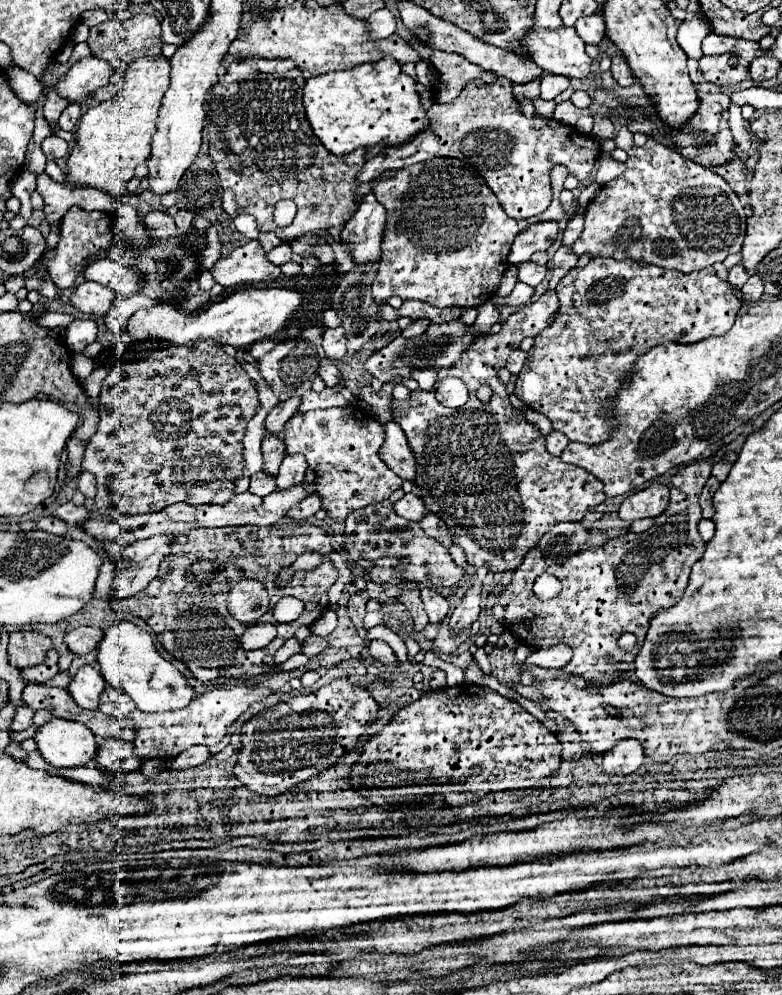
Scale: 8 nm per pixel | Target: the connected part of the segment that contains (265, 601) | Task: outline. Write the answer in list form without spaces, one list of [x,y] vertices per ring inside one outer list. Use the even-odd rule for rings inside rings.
[[[241,580],[229,594],[227,606],[235,620],[253,622],[269,610],[269,594],[257,580]]]

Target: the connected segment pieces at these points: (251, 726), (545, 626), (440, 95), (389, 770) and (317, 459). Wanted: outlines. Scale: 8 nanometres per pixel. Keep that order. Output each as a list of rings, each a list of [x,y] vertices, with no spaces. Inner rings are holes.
[[[347,678],[333,680],[323,688],[329,690],[321,690],[321,694],[325,692],[329,696],[301,694],[287,702],[279,702],[275,708],[269,708],[243,724],[241,730],[251,730],[251,734],[245,732],[247,738],[243,738],[243,748],[239,750],[233,768],[243,786],[261,796],[277,796],[327,770],[343,752],[347,752],[347,748],[351,748],[351,744],[361,740],[361,734],[369,728],[369,720],[379,712],[377,702],[365,688],[351,686]]]
[[[697,460],[677,470],[669,482],[668,507],[647,532],[627,532],[599,548],[579,552],[563,564],[548,566],[539,548],[527,552],[523,564],[515,570],[513,582],[497,598],[493,618],[531,648],[545,648],[559,642],[571,646],[573,660],[565,666],[567,674],[577,674],[587,682],[599,682],[595,678],[601,676],[605,683],[618,678],[633,679],[634,672],[615,672],[619,670],[615,662],[632,663],[639,649],[636,653],[619,650],[617,640],[621,634],[631,632],[637,636],[637,646],[643,644],[649,618],[681,600],[691,566],[705,552],[697,524],[701,520],[699,496],[711,476],[711,466],[713,462],[709,460]],[[546,572],[557,576],[563,584],[559,596],[553,600],[539,600],[531,590],[535,578]]]
[[[441,50],[433,52],[433,68],[439,74],[439,88],[435,94],[435,102],[451,102],[459,96],[463,86],[469,80],[483,80],[485,84],[497,82],[497,76],[493,72],[487,72],[469,60],[463,60],[461,56],[453,56]]]
[[[461,684],[453,688],[435,690],[431,694],[423,694],[417,702],[393,714],[391,721],[364,744],[363,751],[351,768],[349,786],[353,790],[360,790],[362,796],[367,796],[371,805],[381,810],[393,810],[397,806],[409,806],[409,804],[439,808],[443,807],[445,796],[451,800],[451,806],[455,808],[455,806],[473,804],[491,792],[531,788],[533,779],[539,780],[551,776],[559,768],[559,764],[561,764],[561,742],[557,740],[557,736],[551,734],[529,712],[525,712],[517,702],[503,698],[499,692],[491,688]]]
[[[355,406],[295,414],[285,424],[287,454],[303,454],[307,458],[309,470],[317,474],[315,494],[323,500],[321,508],[325,508],[329,518],[337,522],[345,522],[353,510],[387,500],[403,486],[403,480],[379,458],[383,442],[385,428]]]

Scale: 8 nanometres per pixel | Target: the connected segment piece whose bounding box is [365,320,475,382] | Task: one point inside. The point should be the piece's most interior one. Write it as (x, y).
(441, 346)

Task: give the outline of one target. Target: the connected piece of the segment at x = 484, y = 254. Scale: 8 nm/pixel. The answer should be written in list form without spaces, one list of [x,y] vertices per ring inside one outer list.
[[[433,158],[429,162],[397,170],[387,180],[375,178],[371,182],[371,192],[387,208],[383,260],[371,284],[371,294],[377,304],[383,304],[391,296],[421,300],[437,308],[477,308],[485,304],[497,292],[501,276],[507,270],[507,254],[515,236],[531,222],[509,218],[479,172],[455,158]]]

